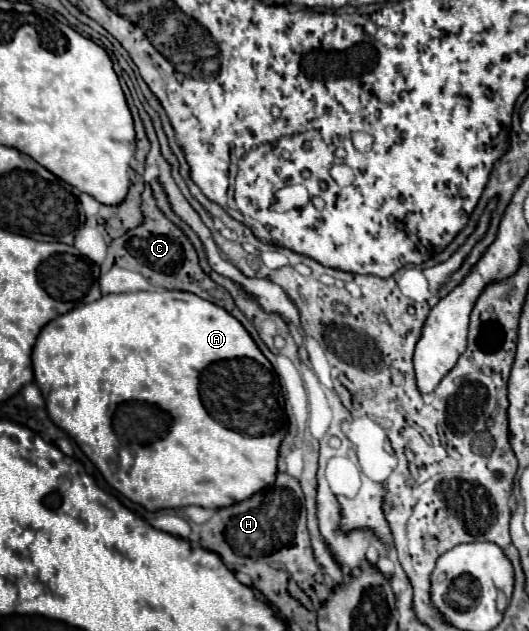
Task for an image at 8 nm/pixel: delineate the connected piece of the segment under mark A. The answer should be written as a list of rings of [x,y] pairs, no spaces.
[[[139,291],[139,293],[103,295],[101,299],[87,305],[79,305],[73,311],[45,325],[33,347],[33,371],[35,383],[39,385],[45,397],[47,411],[55,421],[55,425],[65,429],[69,437],[75,443],[79,443],[81,451],[101,471],[101,475],[111,487],[115,487],[127,499],[143,505],[147,511],[183,509],[187,505],[199,505],[207,509],[231,507],[231,503],[241,503],[243,499],[249,499],[255,491],[275,481],[279,445],[287,433],[281,385],[275,379],[273,365],[261,353],[261,349],[247,333],[247,329],[223,307],[211,301],[205,301],[193,293],[183,291]]]

